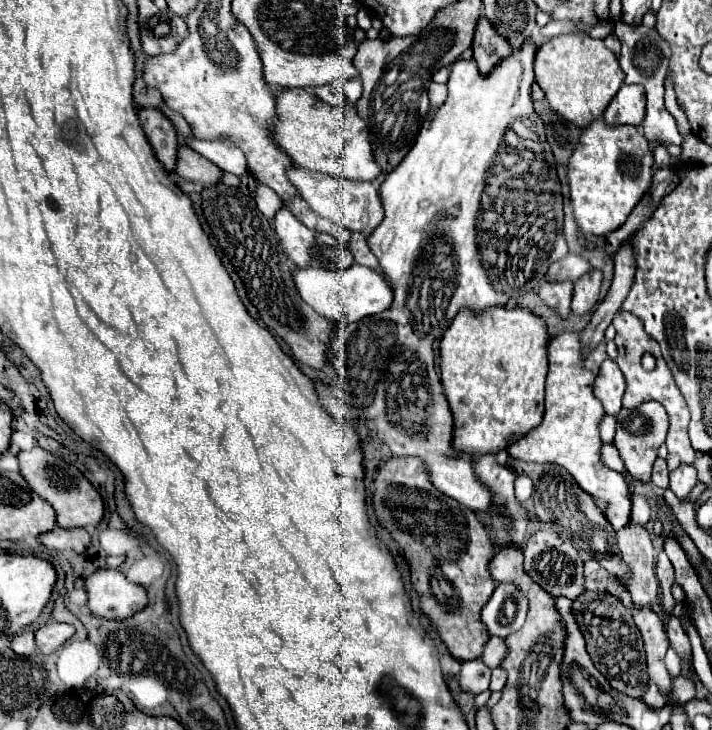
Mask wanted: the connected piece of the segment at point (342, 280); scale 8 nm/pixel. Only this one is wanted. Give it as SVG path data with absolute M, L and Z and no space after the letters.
M353 265L345 271L335 269L297 269L293 273L293 281L295 287L301 295L301 299L305 303L309 303L309 307L315 309L315 313L323 315L325 319L333 321L335 327L343 327L347 323L359 321L367 315L377 315L381 311L385 311L391 301L393 301L393 291L389 287L389 283L385 281L385 277L369 267L363 265Z

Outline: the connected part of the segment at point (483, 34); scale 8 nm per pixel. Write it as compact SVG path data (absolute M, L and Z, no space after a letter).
M481 15L473 37L473 59L479 67L479 73L489 75L501 63L501 59L509 57L511 53L513 49L509 43L505 43L505 39L501 39L501 35L493 31L493 25Z

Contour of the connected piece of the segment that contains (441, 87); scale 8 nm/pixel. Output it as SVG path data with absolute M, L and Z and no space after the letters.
M431 82L429 89L430 106L432 110L438 109L446 100L448 95L447 85Z

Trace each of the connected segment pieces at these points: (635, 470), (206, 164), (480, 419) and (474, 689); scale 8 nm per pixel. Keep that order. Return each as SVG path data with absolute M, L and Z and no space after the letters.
M643 403L635 411L621 409L617 415L617 431L615 431L615 447L621 453L621 459L627 467L627 471L637 477L639 481L649 481L651 479L651 467L657 459L659 447L665 443L667 435L667 415L659 403Z
M179 145L177 147L177 167L175 173L187 181L201 181L201 183L217 183L221 177L221 169L213 165L203 155L195 153L193 149Z
M493 307L493 311L485 311L485 315L469 315L469 311L461 311L461 315L457 315L457 319L453 319L453 323L449 325L449 329L445 331L441 345L439 345L439 371L441 371L441 385L445 391L445 397L449 401L449 409L453 415L453 441L451 447L457 453L469 453L473 457L481 457L481 455L497 455L499 451L507 451L517 439L525 437L531 429L535 429L541 423L541 413L543 413L543 397L545 397L545 379L547 379L547 341L549 335L545 331L543 321L537 321L537 317L531 315L529 309L507 309L507 307Z
M479 659L463 661L461 671L457 675L461 693L475 697L475 695L487 691L489 689L489 675L491 675L491 669L483 661L479 661Z

